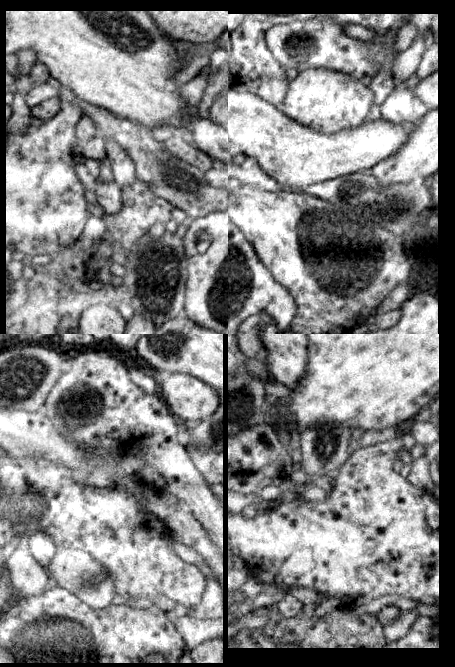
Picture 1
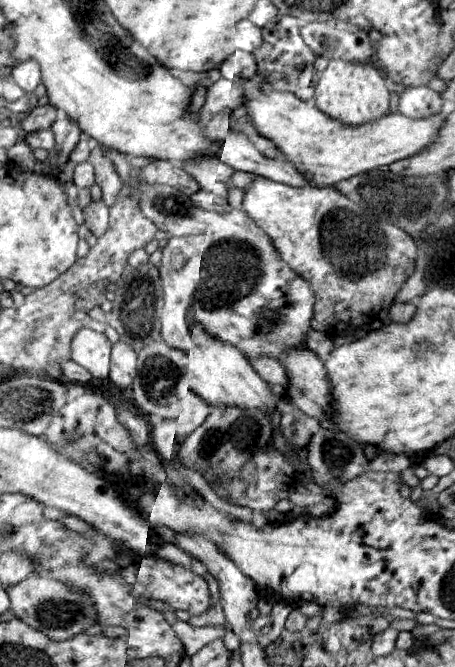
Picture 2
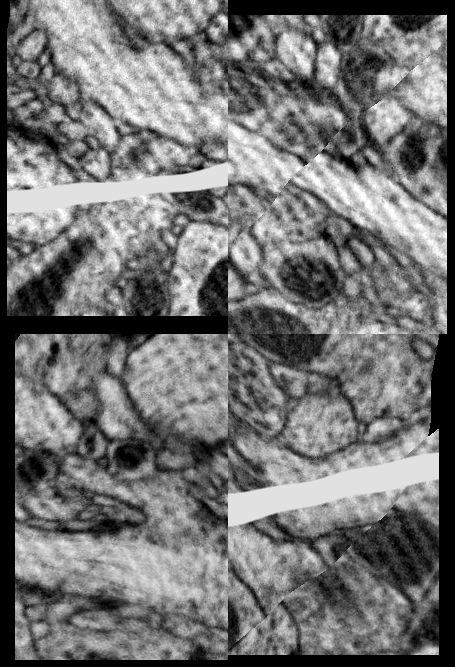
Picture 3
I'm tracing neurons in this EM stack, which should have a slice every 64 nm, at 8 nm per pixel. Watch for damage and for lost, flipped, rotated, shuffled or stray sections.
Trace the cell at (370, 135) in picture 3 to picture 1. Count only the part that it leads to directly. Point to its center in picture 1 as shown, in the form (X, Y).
(192, 400)

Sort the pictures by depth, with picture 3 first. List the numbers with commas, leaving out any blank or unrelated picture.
3, 2, 1

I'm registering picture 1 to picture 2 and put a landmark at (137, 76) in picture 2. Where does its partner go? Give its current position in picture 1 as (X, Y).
(140, 48)

